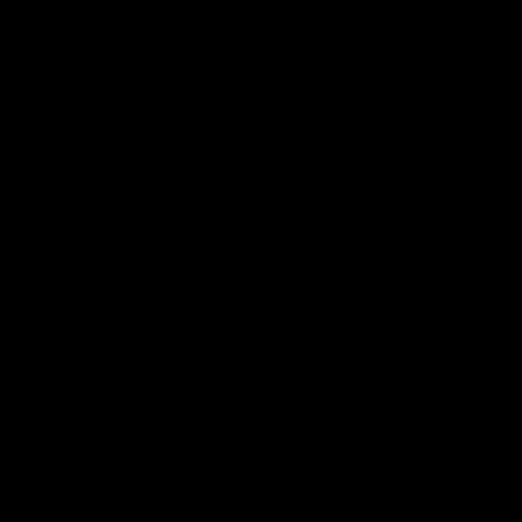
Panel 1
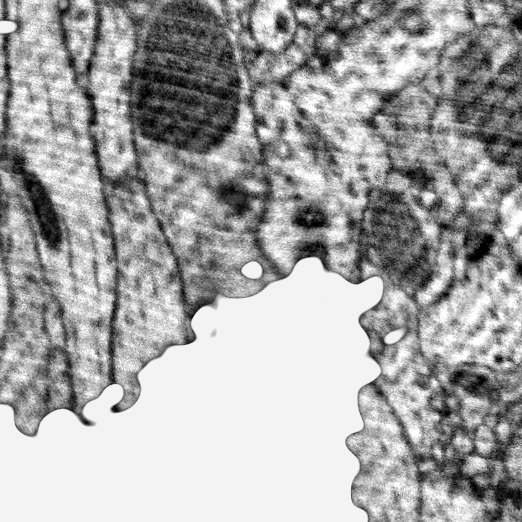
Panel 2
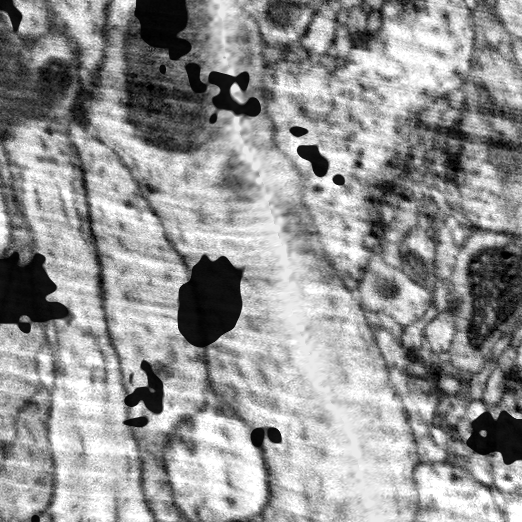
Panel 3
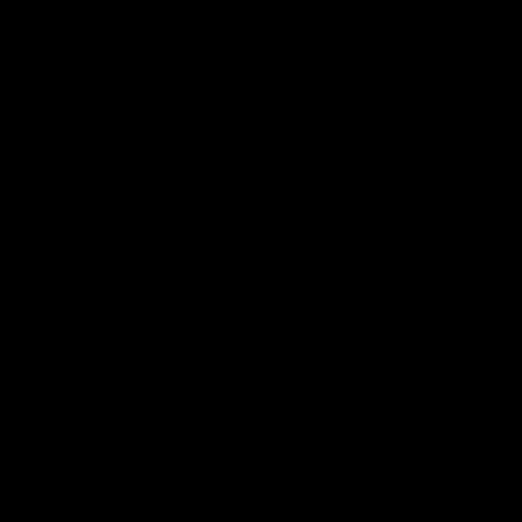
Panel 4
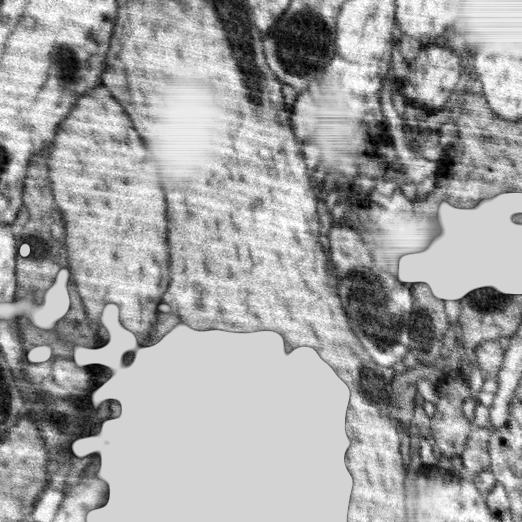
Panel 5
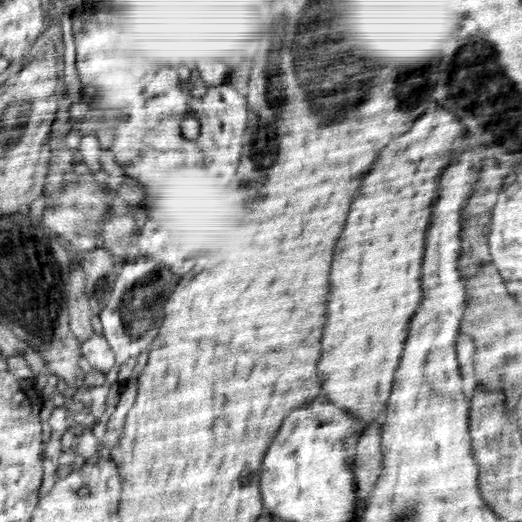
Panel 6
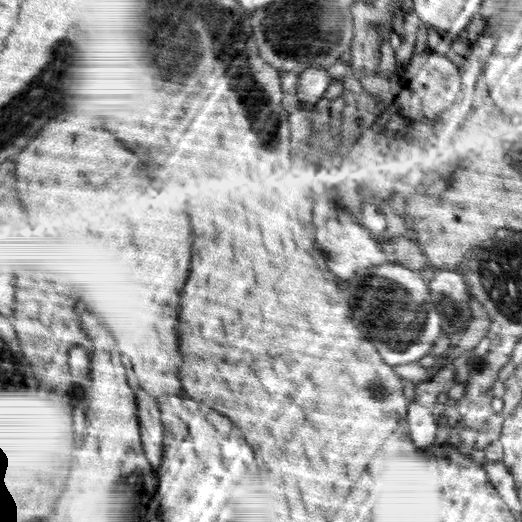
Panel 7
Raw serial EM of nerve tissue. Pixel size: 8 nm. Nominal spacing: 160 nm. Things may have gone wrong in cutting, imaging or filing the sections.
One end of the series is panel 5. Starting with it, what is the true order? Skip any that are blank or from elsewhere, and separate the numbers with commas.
5, 7, 6, 3, 2

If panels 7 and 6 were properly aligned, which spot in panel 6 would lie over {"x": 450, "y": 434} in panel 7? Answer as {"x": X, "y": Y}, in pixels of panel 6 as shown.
{"x": 94, "y": 439}

